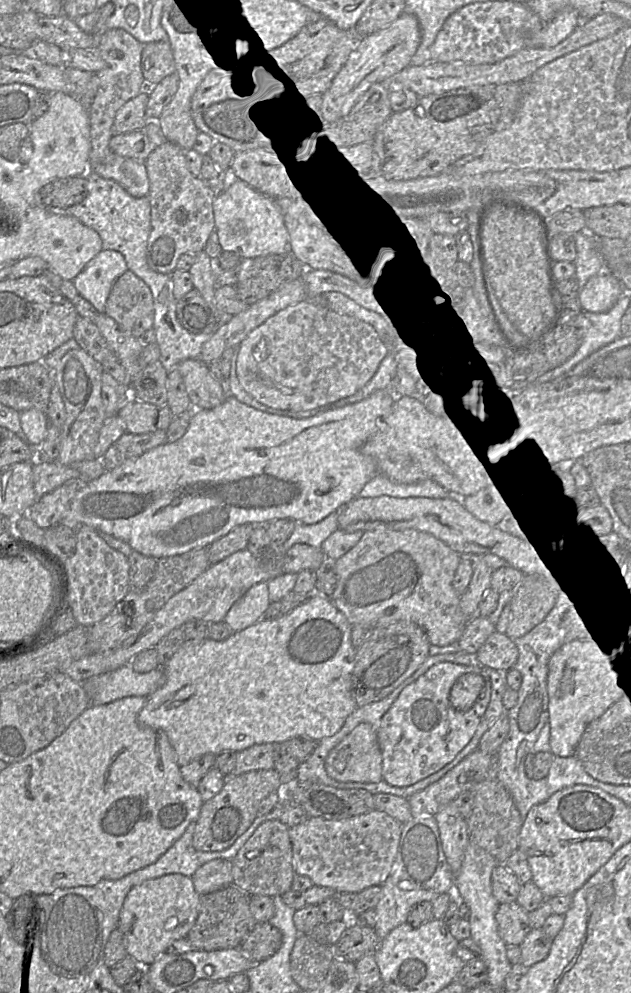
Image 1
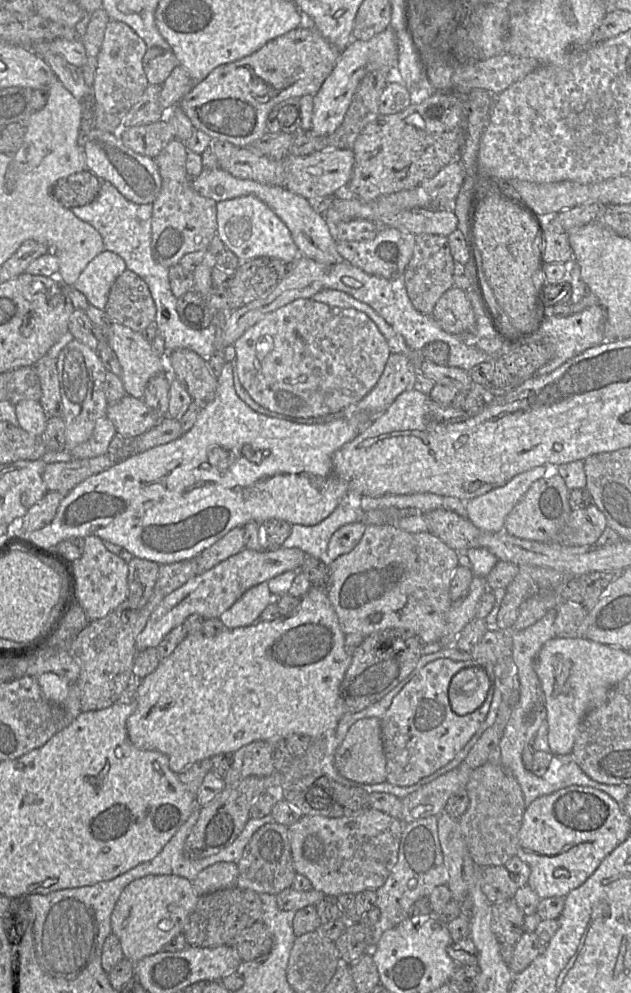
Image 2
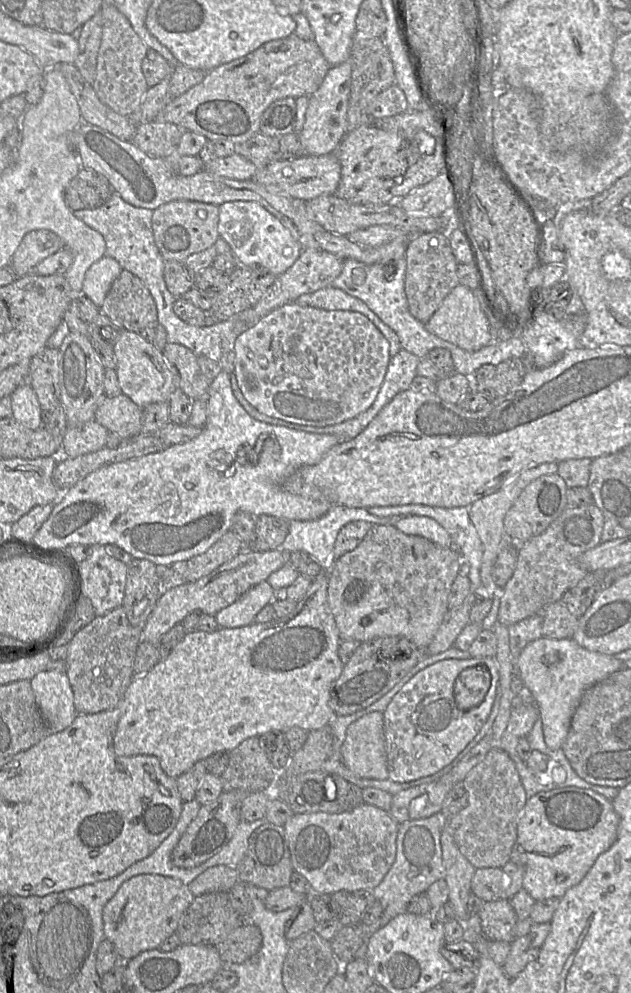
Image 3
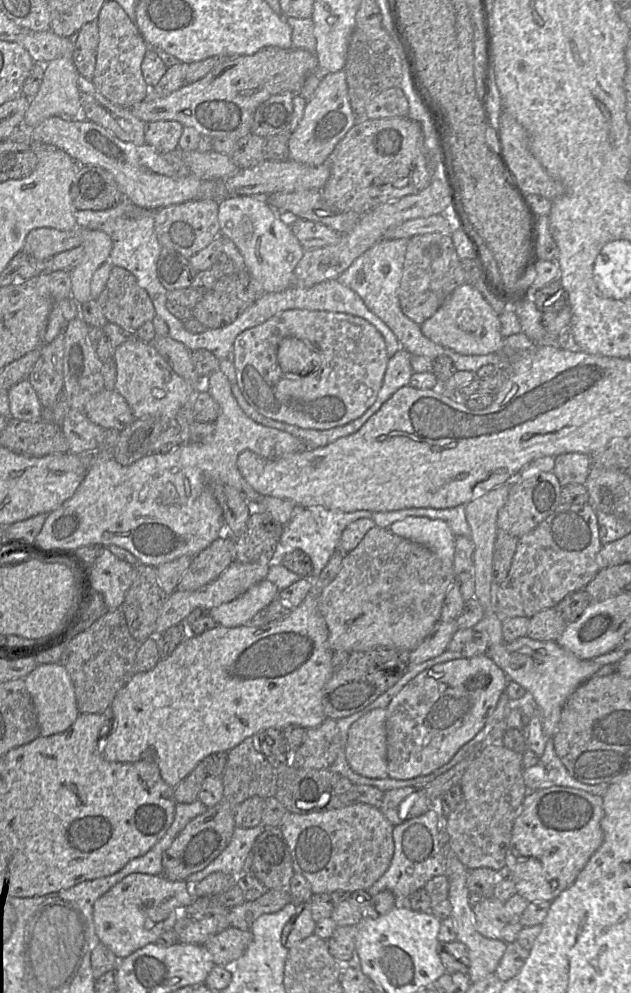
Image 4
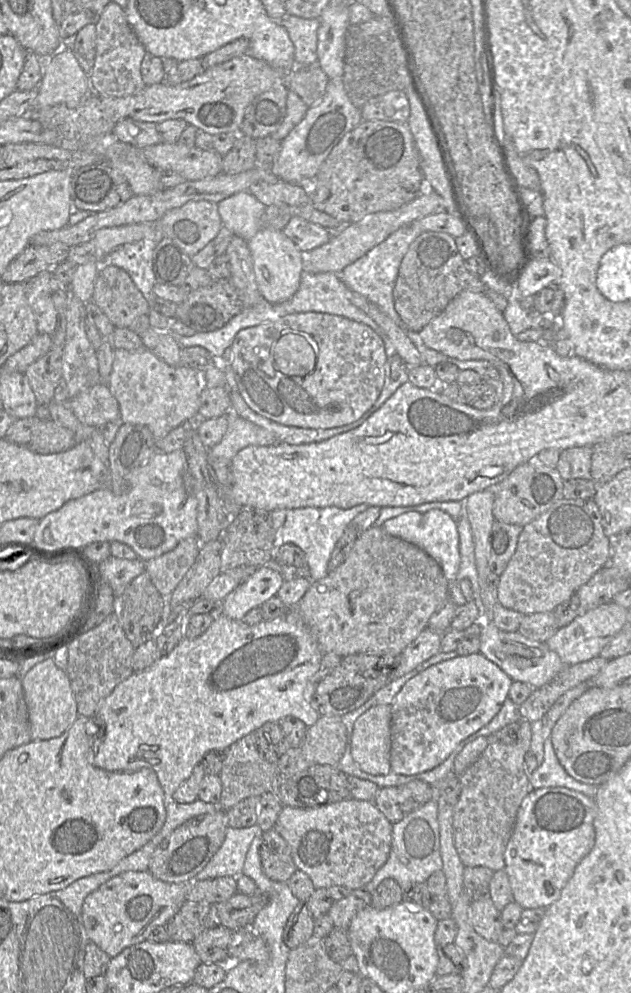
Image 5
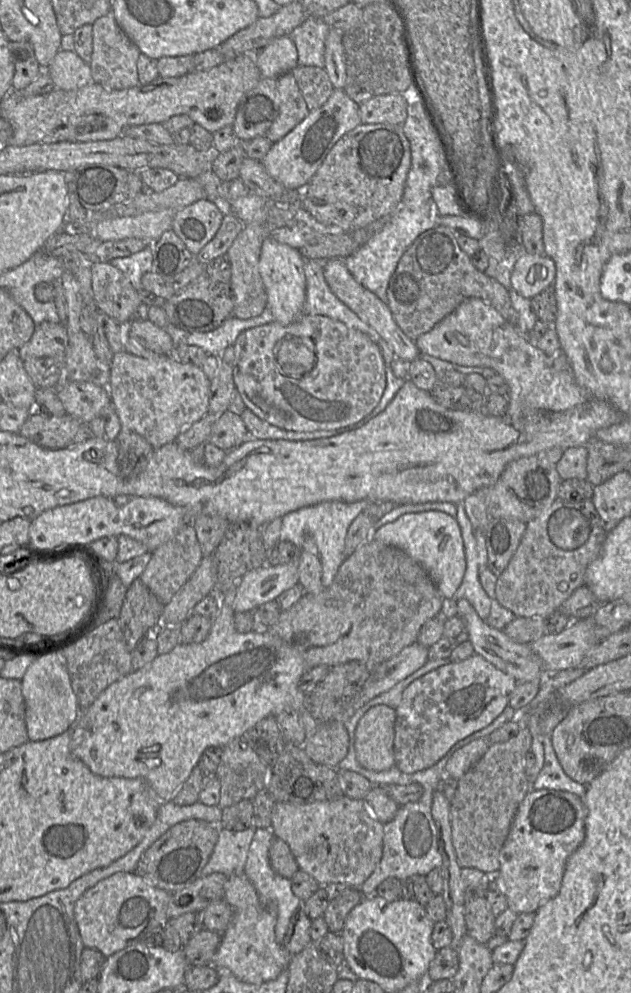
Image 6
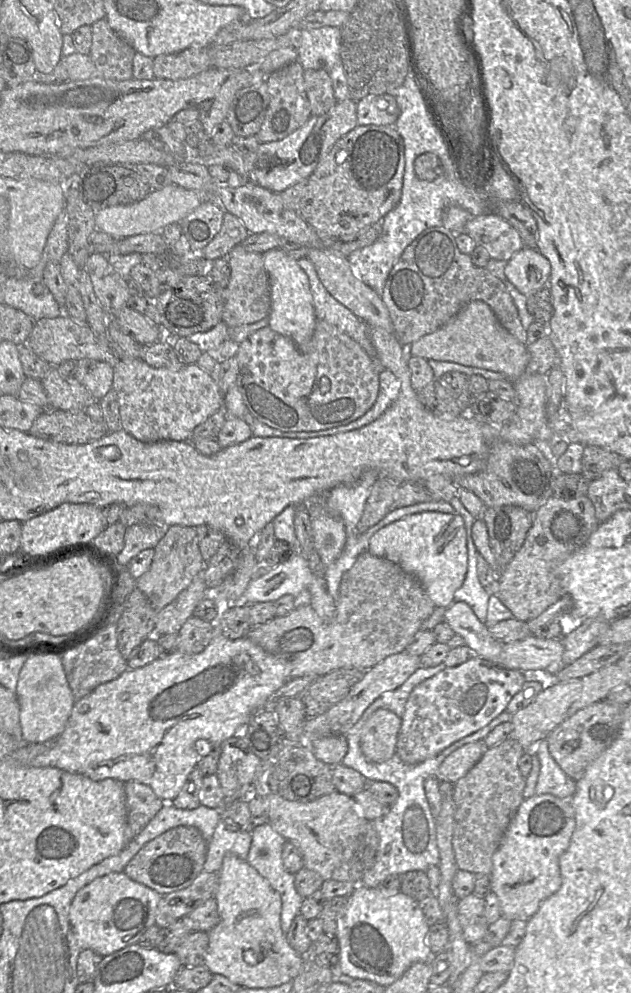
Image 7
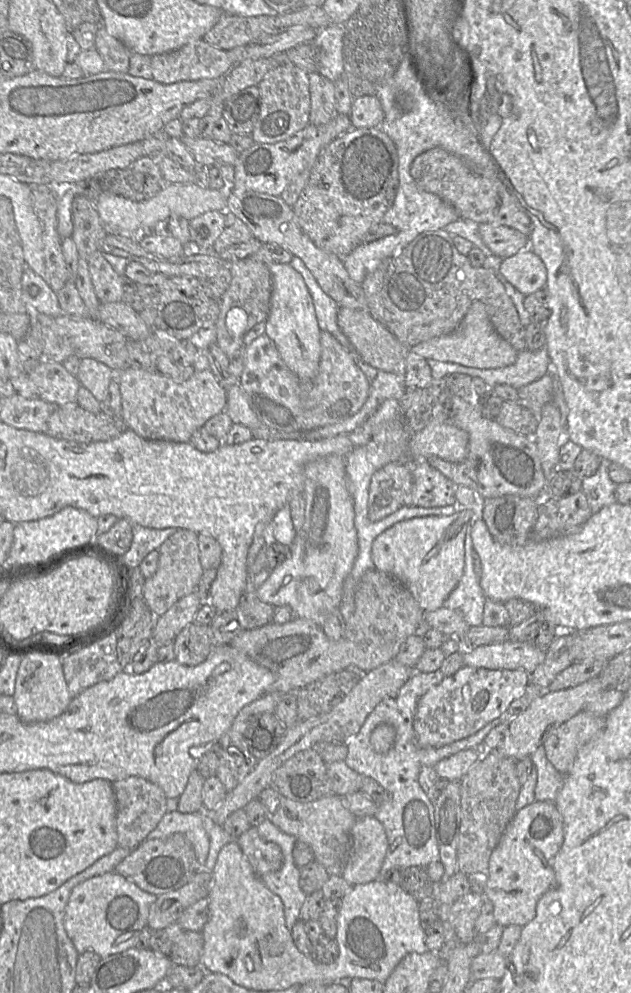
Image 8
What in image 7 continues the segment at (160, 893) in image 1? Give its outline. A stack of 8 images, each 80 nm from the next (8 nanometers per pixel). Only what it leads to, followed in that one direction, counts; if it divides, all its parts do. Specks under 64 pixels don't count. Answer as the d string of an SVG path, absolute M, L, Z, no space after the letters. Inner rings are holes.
M124 872L96 878L76 893L70 906L69 921L78 946L106 957L138 944L143 934L155 925L161 898L161 894L132 880Z

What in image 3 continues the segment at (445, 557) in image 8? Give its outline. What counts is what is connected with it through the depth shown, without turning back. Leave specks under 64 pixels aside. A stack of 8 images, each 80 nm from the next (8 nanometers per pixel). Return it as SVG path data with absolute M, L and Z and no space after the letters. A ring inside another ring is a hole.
M406 516L397 521L394 527L407 535L420 536L445 548L452 548L449 533L435 520L426 516Z

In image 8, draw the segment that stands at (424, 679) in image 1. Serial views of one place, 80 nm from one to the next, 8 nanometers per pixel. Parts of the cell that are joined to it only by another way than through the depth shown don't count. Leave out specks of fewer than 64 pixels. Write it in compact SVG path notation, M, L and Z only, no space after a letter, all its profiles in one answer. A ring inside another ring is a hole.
M464 665L462 668L460 668L455 674L451 676L446 676L439 684L431 687L418 701L416 713L414 716L413 726L415 730L416 735L416 742L420 747L442 747L444 745L447 745L449 743L452 743L454 741L463 739L465 737L468 737L474 733L476 733L478 730L483 728L486 724L491 722L492 720L498 718L501 714L503 714L512 701L515 699L521 697L531 681L531 675L523 670L523 669L487 669L483 667L472 667L468 665Z

